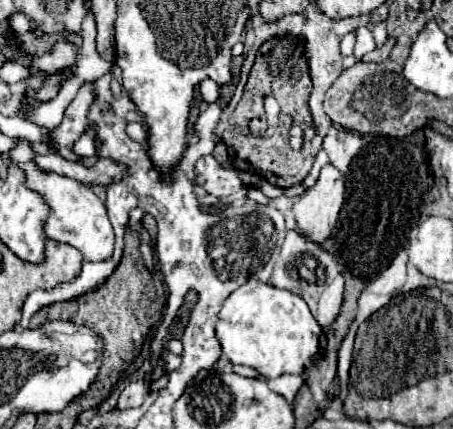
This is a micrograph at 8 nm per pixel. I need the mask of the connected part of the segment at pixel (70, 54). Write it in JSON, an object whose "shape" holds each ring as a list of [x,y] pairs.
{"shape":[[[58,42],[50,54],[34,58],[32,68],[40,68],[44,74],[60,72],[66,66],[72,66],[76,62],[76,52],[78,52],[76,46],[72,46],[68,42]]]}

